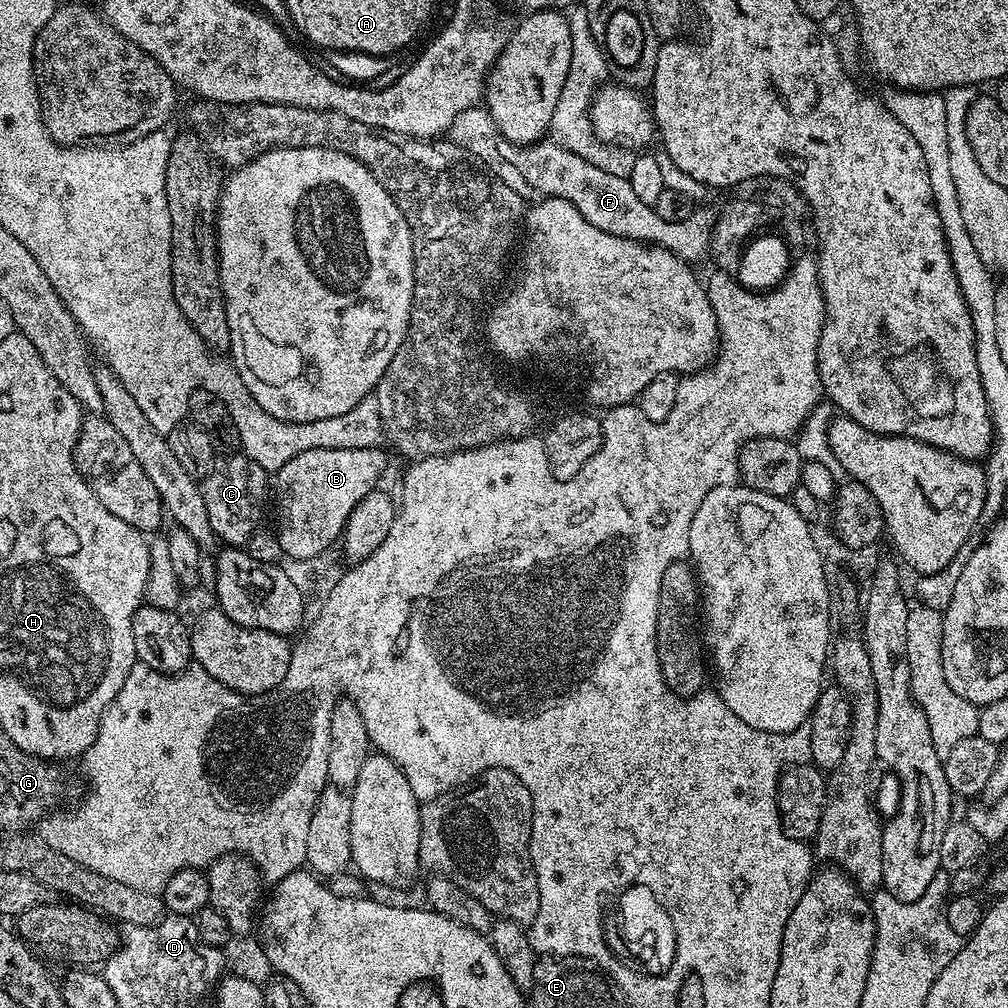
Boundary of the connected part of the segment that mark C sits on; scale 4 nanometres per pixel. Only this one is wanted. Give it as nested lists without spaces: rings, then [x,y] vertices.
[[[232,454],[229,460],[215,465],[212,471],[202,480],[202,491],[206,502],[206,514],[210,514],[210,526],[213,528],[217,541],[228,546],[247,545],[252,533],[261,527],[260,519],[264,516],[264,499],[270,496],[270,476],[258,462],[243,454]]]

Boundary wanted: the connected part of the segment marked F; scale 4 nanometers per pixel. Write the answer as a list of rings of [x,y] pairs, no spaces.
[[[484,106],[462,110],[462,114],[458,114],[448,127],[446,136],[451,143],[465,148],[473,160],[483,165],[497,180],[510,186],[510,190],[518,193],[525,202],[562,198],[574,205],[590,226],[598,226],[598,230],[606,230],[606,234],[665,248],[685,262],[709,255],[712,231],[718,219],[717,209],[700,206],[684,222],[666,222],[658,218],[653,205],[641,202],[635,196],[626,176],[610,174],[548,138],[535,144],[510,142],[502,130],[498,130],[494,118]]]

